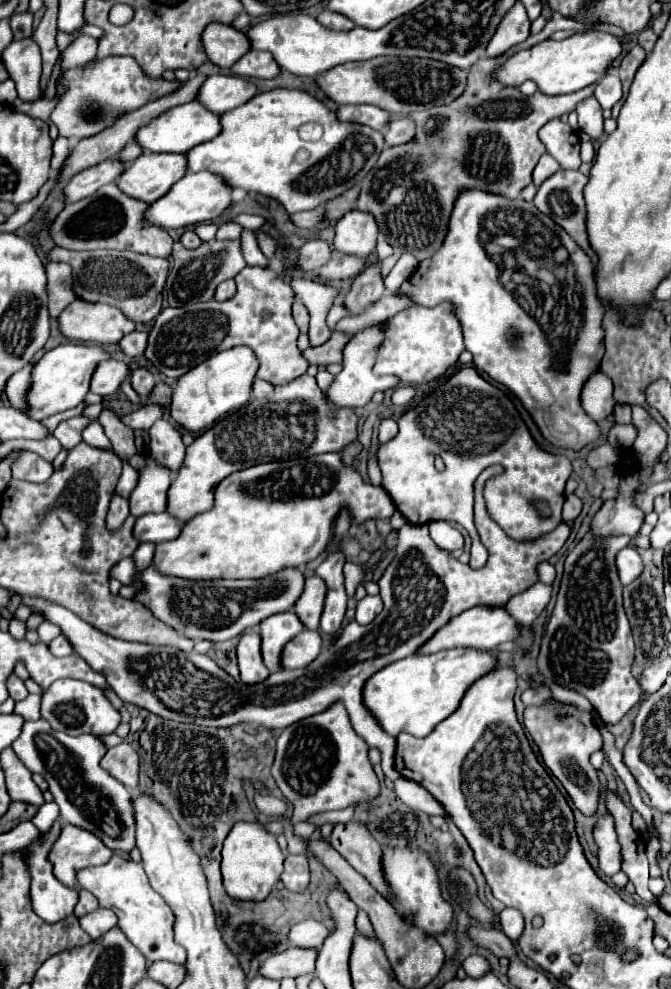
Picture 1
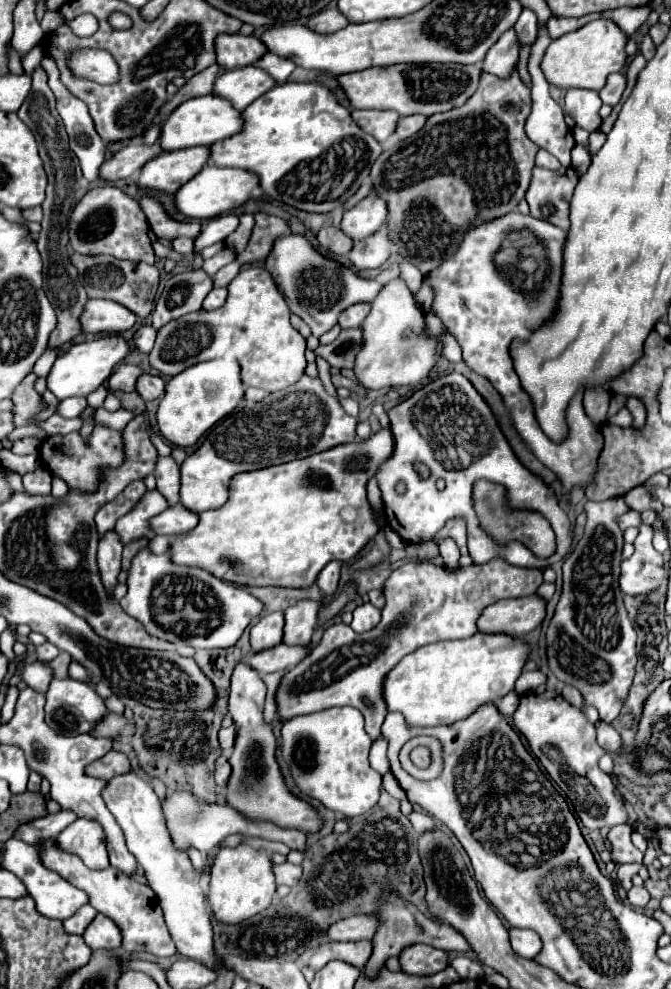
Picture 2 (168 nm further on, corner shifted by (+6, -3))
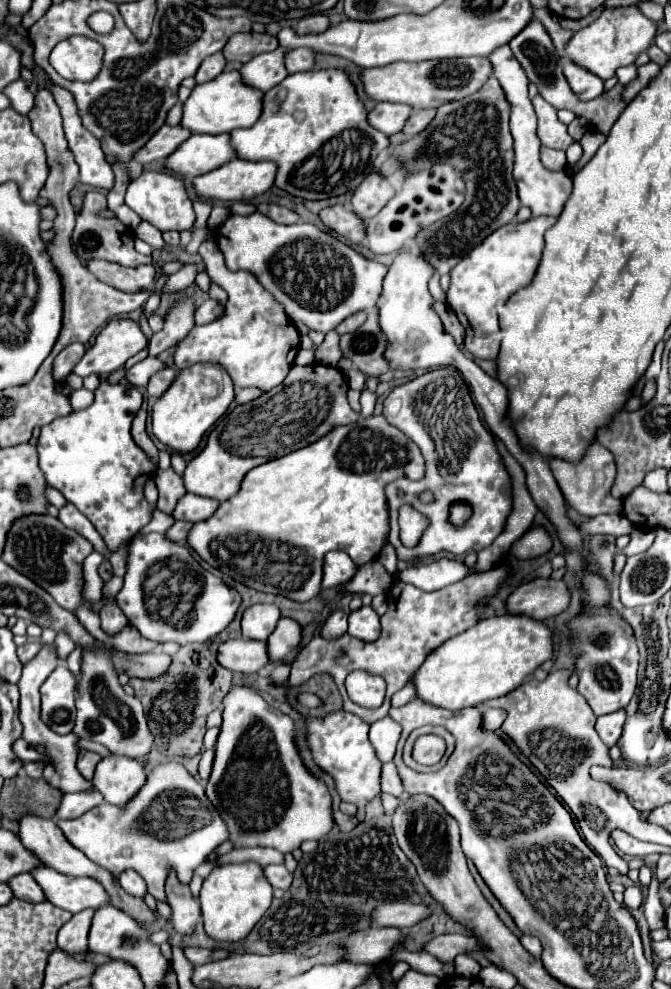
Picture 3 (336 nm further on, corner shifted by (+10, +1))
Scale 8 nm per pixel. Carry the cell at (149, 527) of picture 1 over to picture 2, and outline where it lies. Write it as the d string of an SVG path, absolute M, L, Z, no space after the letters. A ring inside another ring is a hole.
M181 503L165 509L161 515L153 517L151 527L157 535L179 535L191 531L199 521L199 515L185 509Z

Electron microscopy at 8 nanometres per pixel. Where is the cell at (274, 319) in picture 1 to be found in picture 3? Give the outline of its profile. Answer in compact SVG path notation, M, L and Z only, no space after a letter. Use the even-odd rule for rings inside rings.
M203 241L199 255L205 261L209 277L227 291L225 313L207 325L195 325L189 335L175 345L175 367L185 369L197 361L221 363L231 375L235 389L259 387L261 391L269 391L283 383L299 351L299 331L285 315L283 305L263 289L253 273L225 269L221 251L213 241Z

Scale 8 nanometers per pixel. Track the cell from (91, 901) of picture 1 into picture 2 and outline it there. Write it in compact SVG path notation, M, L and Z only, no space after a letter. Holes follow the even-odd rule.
M83 905L73 917L69 917L69 919L63 921L65 931L73 933L73 935L83 935L85 927L95 919L95 915L97 915L97 911L91 905Z

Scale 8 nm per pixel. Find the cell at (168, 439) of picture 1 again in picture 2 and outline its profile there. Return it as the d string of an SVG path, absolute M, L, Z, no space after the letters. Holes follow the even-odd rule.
M159 457L155 467L155 479L157 479L157 491L167 499L169 505L179 503L179 465L173 461L173 457Z

